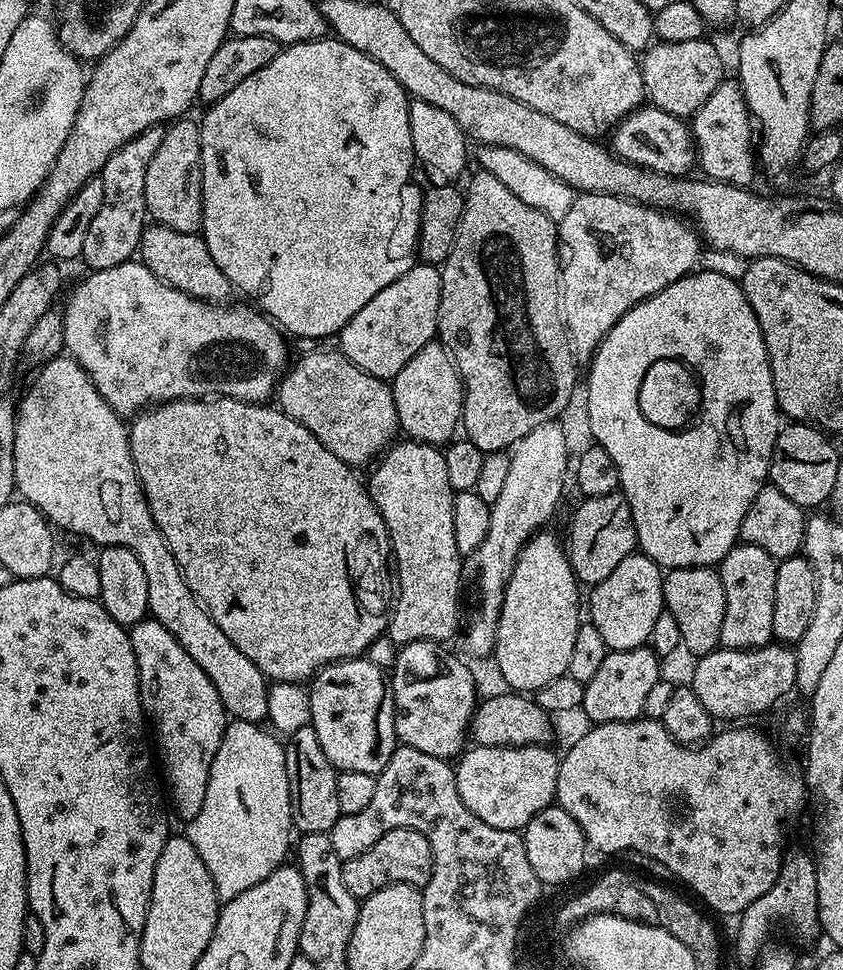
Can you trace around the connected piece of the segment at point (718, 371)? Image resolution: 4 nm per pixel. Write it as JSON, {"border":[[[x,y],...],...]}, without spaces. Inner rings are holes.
{"border":[[[693,271],[678,282],[666,286],[666,290],[658,290],[658,294],[638,302],[629,312],[622,314],[622,318],[614,322],[610,334],[606,334],[606,338],[592,355],[592,363],[586,368],[588,428],[596,439],[593,441],[604,448],[606,454],[610,454],[614,466],[618,466],[619,491],[624,493],[626,502],[630,502],[630,514],[634,518],[639,551],[664,570],[716,566],[727,552],[736,547],[740,540],[742,518],[746,518],[750,502],[754,502],[758,490],[765,487],[768,480],[774,442],[782,427],[782,413],[776,405],[774,378],[770,374],[766,342],[762,338],[758,318],[754,318],[754,310],[750,310],[750,302],[746,302],[743,287],[720,272],[700,271]]]}

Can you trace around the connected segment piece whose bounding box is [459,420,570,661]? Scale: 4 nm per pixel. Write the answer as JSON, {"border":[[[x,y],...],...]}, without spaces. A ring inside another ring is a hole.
{"border":[[[556,420],[534,426],[534,430],[530,430],[530,434],[526,434],[526,438],[519,440],[511,449],[508,461],[510,470],[502,494],[498,502],[491,504],[490,530],[486,530],[482,546],[478,546],[470,558],[471,563],[476,563],[476,605],[472,608],[468,625],[467,620],[463,625],[464,641],[459,648],[469,661],[484,660],[487,656],[489,659],[495,653],[502,598],[518,554],[524,548],[524,543],[547,525],[544,523],[555,514],[560,504],[564,479],[570,476],[568,436],[563,426]]]}

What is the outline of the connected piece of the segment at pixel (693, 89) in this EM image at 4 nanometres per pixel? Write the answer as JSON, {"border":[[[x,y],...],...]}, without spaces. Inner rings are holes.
{"border":[[[708,38],[690,42],[656,42],[639,57],[640,73],[651,107],[681,118],[691,118],[725,79],[724,60]]]}

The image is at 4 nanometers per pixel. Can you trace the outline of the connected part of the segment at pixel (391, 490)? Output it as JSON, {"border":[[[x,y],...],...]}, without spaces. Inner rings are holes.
{"border":[[[404,438],[393,443],[379,457],[378,463],[372,470],[372,477],[367,477],[366,487],[372,495],[374,506],[386,522],[390,556],[394,561],[394,584],[395,587],[396,584],[400,587],[400,597],[397,600],[395,597],[390,608],[386,634],[398,646],[419,640],[448,642],[455,632],[457,635],[458,625],[461,623],[460,563],[462,557],[458,550],[458,542],[454,542],[456,493],[452,491],[450,478],[446,478],[446,458],[443,451],[435,444],[419,444],[417,440]]]}

